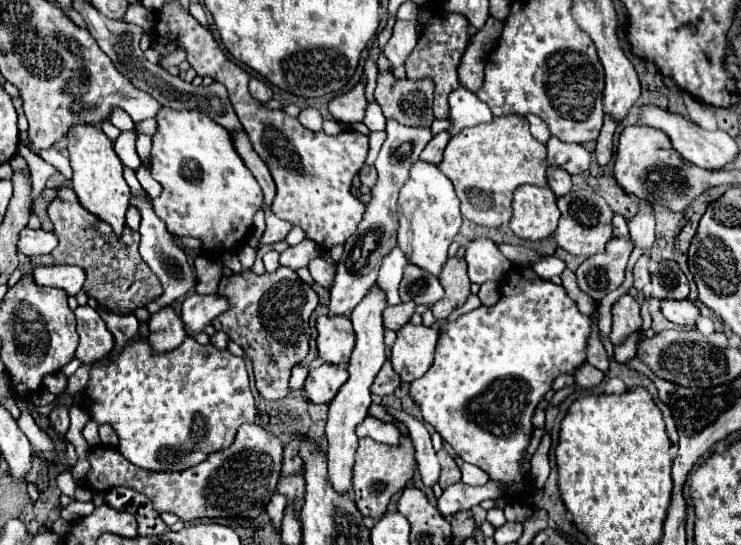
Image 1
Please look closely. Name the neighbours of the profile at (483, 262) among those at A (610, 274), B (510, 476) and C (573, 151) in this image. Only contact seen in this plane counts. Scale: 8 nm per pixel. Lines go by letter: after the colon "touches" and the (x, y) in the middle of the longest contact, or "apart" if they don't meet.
A: apart
B: touches (506, 273)
C: apart

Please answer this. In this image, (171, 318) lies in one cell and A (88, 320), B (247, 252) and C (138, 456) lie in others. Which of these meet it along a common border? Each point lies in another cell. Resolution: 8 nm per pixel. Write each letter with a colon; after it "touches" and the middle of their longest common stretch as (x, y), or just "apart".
A: apart
B: apart
C: touches (164, 351)

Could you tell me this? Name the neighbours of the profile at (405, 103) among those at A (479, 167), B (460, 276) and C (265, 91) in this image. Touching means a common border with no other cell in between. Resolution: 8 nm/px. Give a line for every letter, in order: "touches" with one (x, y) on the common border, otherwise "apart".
A: apart
B: apart
C: apart

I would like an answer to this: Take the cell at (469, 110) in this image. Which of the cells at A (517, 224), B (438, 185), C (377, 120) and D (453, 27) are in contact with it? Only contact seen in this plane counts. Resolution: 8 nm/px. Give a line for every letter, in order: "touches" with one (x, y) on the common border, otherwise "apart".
A: apart
B: apart
C: apart
D: touches (448, 101)

